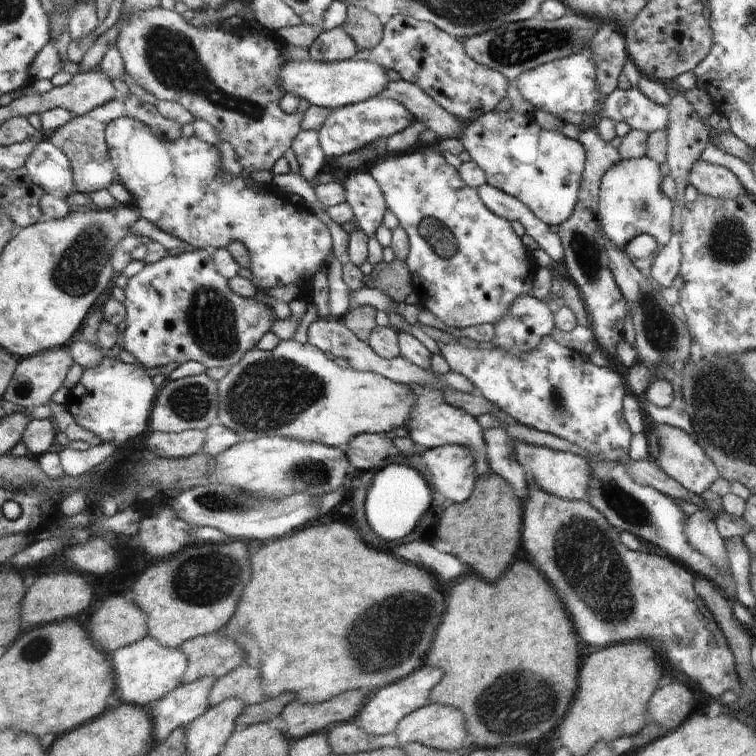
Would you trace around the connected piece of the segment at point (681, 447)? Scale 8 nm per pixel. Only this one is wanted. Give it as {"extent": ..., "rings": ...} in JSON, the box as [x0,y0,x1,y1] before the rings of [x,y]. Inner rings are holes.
{"extent":[647,420,723,495],"rings":[[[648,420],[647,427],[652,429],[656,436],[659,448],[658,462],[660,462],[662,470],[687,491],[700,495],[704,490],[710,488],[712,482],[719,478],[723,479],[702,447],[684,429],[665,423],[656,423],[654,420]]]}

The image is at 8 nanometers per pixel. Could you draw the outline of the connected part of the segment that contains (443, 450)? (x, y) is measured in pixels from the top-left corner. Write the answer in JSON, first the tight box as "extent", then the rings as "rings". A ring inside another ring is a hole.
{"extent":[422,444,478,504],"rings":[[[445,444],[422,450],[432,484],[437,493],[446,497],[448,504],[464,503],[478,483],[475,456],[466,445]]]}

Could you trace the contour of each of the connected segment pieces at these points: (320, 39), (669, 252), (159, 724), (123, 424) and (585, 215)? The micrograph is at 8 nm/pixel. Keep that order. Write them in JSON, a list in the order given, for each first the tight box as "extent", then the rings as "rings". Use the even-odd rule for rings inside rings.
[{"extent":[308,26,358,62],"rings":[[[340,26],[322,31],[308,48],[308,51],[309,56],[314,60],[326,62],[343,61],[356,58],[358,44]]]},{"extent":[647,233,681,292],"rings":[[[674,233],[669,242],[661,247],[653,257],[647,274],[665,292],[672,288],[672,281],[681,268],[681,233]]]},{"extent":[147,677,216,742],"rings":[[[204,677],[181,686],[147,708],[154,724],[155,742],[166,740],[177,728],[187,727],[197,716],[209,710],[210,694],[216,678]]]},{"extent":[64,357,156,450],"rings":[[[104,357],[95,367],[83,369],[76,386],[65,390],[64,404],[75,422],[96,434],[102,443],[110,443],[117,450],[148,430],[154,398],[156,388],[144,367]]]},{"extent":[558,125,628,362],"rings":[[[596,125],[580,128],[577,139],[585,150],[585,165],[579,184],[578,202],[572,214],[559,224],[558,236],[561,238],[564,256],[563,262],[579,290],[585,309],[591,318],[591,329],[595,334],[597,346],[608,354],[614,362],[617,360],[617,346],[624,337],[624,318],[628,304],[614,280],[605,251],[603,236],[599,233],[599,186],[603,174],[620,159],[620,151],[611,143],[604,141],[597,131]]]}]

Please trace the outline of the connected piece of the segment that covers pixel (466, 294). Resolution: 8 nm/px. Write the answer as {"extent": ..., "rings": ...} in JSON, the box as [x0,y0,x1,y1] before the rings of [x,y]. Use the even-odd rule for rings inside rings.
{"extent":[369,145,540,328],"rings":[[[418,145],[410,151],[396,153],[394,155],[386,155],[369,168],[369,173],[377,180],[378,186],[380,186],[382,194],[384,195],[387,209],[390,210],[390,212],[394,212],[396,218],[399,220],[399,226],[402,227],[408,235],[409,253],[404,262],[406,263],[408,270],[411,272],[413,292],[415,292],[419,297],[420,304],[442,320],[445,323],[444,326],[449,325],[462,328],[482,324],[484,322],[493,323],[496,319],[501,318],[506,314],[506,312],[508,312],[509,306],[514,302],[514,299],[517,299],[517,296],[528,295],[530,293],[530,290],[532,290],[532,274],[534,274],[534,270],[540,269],[536,259],[532,258],[532,252],[531,255],[528,256],[528,252],[526,252],[526,248],[524,248],[522,240],[520,240],[520,238],[514,234],[514,230],[510,228],[510,222],[508,222],[508,219],[499,217],[497,213],[492,212],[492,210],[483,203],[477,188],[467,185],[465,181],[462,180],[462,176],[459,175],[457,169],[448,163],[448,161],[439,152],[439,149],[434,147],[434,145],[430,145],[429,147]],[[426,216],[434,216],[434,218],[438,218],[442,224],[446,224],[452,232],[460,232],[460,234],[456,234],[456,238],[458,238],[458,242],[460,242],[460,248],[456,250],[456,254],[454,254],[452,258],[444,260],[444,258],[436,256],[436,252],[430,248],[430,244],[428,244],[428,242],[418,234],[418,224],[420,224],[420,222],[422,222],[422,218],[426,218]]]}

